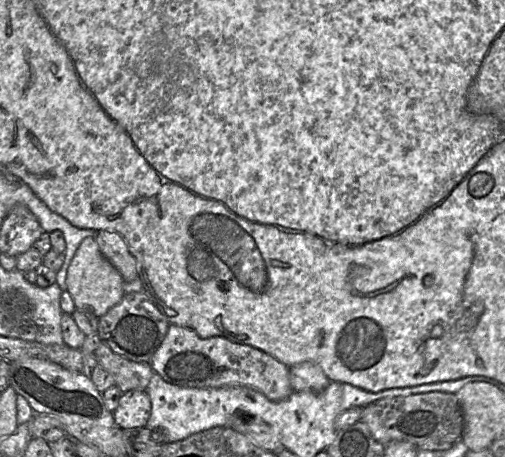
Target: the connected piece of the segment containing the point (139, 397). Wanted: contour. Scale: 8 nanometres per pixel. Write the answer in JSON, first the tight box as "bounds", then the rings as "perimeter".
{"bounds":[113,390,151,430],"perimeter":[[[132,390],[122,394],[113,416],[123,430],[144,428],[151,416],[151,409],[151,401],[147,393]]]}

